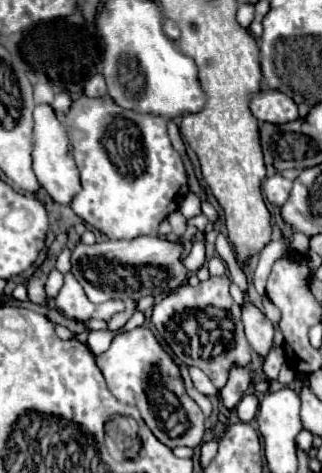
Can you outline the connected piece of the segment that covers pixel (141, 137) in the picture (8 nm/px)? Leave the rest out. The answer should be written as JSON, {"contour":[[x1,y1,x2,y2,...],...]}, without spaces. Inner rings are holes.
{"contour":[[79,97,65,119,69,139,73,145,73,157,81,171,81,191,71,201,71,209,93,229,109,239,133,239,145,233,157,235,159,223,181,205,187,195,187,175,179,153,175,153,169,135,167,119,145,117,143,113,129,113,115,105,111,97,89,99]]}

